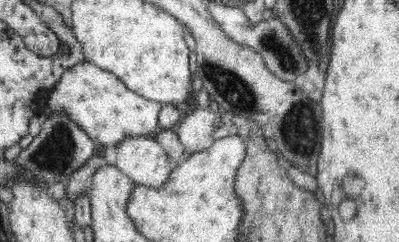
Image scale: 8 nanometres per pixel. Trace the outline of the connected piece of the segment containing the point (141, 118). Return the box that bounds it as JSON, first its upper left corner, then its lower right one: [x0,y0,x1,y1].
[47,62,163,148]

